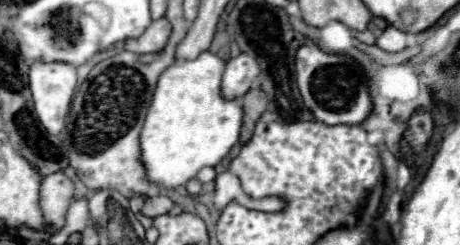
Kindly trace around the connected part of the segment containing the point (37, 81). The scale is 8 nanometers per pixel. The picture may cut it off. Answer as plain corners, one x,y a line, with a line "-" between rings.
35,61
31,65
31,73
29,73
29,87
31,87
31,95
35,101
35,113
39,117
39,121
43,123
43,127
51,133
51,135
59,135
65,127
65,119
71,107
71,97
77,85
77,67
65,61
51,61
51,63
43,63
43,61

